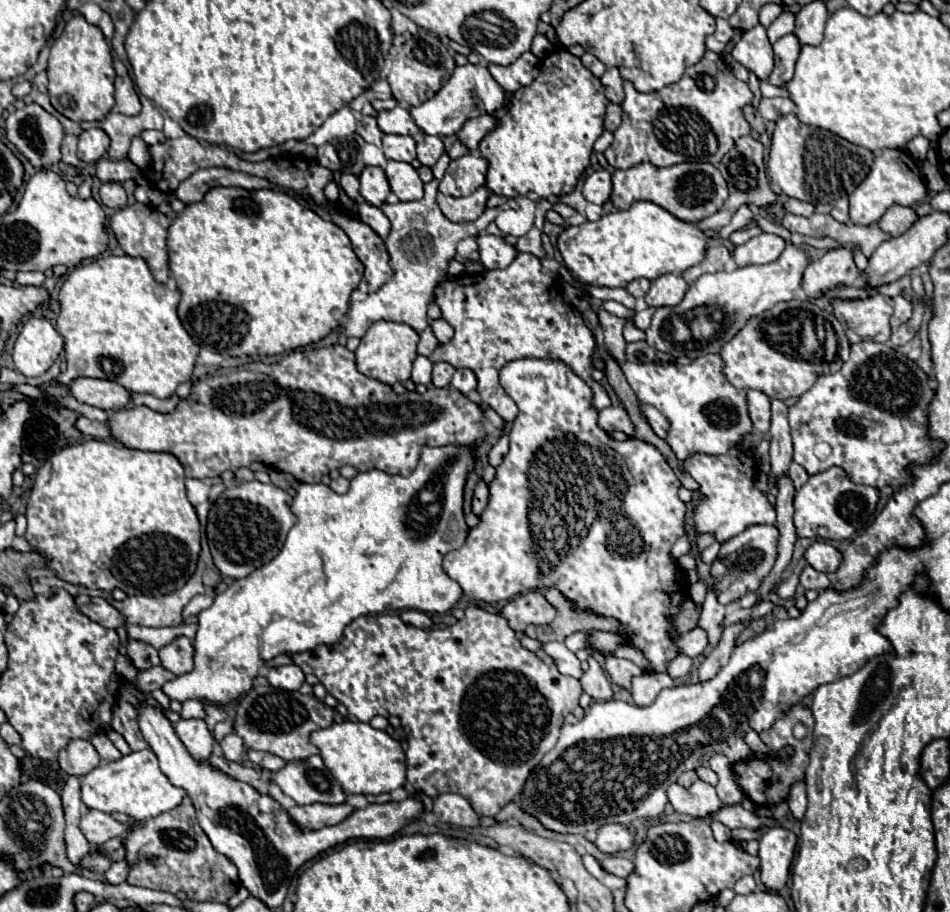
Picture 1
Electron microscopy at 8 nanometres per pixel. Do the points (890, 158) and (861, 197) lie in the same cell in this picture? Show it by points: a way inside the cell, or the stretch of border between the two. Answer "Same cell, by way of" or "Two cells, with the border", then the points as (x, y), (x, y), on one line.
Same cell, by way of (890, 185), (880, 189)

